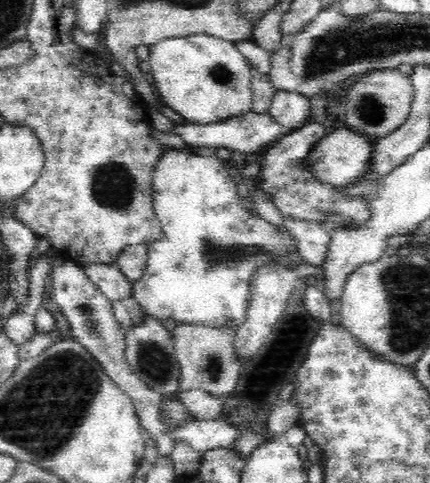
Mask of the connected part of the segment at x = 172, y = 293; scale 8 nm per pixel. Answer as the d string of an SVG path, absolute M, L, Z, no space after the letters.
M187 146L182 148L165 147L157 157L156 165L152 178L152 195L153 206L157 217L162 225L164 234L159 240L148 244L148 257L146 269L141 278L134 281L133 296L142 306L142 309L150 318L157 320L173 320L179 324L196 324L197 326L208 326L209 328L227 328L230 326L235 332L245 324L247 318L247 310L249 310L249 302L251 302L251 292L253 292L253 278L259 274L261 268L265 266L280 266L283 258L294 258L300 261L299 243L295 241L293 234L284 226L277 226L273 222L269 222L267 218L261 216L258 211L253 211L251 207L245 205L241 193L239 193L239 185L237 179L231 175L231 171L227 169L223 160L219 160L217 156L203 156L193 153Z

